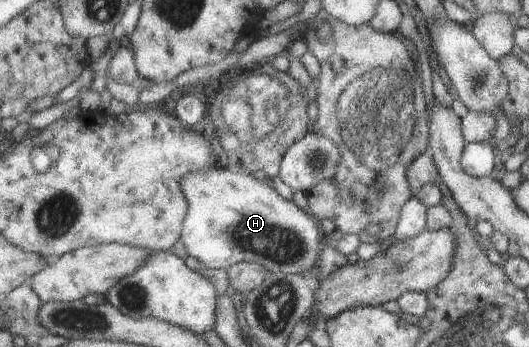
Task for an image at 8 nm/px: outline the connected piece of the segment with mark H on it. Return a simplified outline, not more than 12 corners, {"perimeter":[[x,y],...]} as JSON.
{"perimeter":[[235,165],[191,174],[182,240],[213,270],[313,272],[319,220]]}

